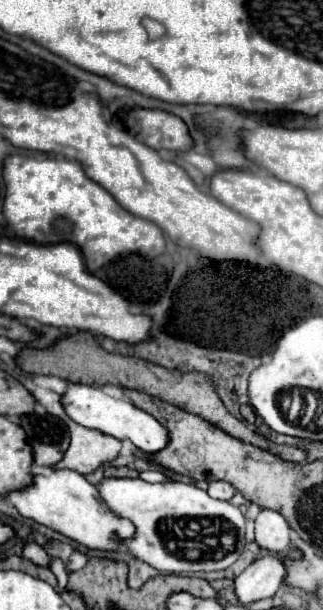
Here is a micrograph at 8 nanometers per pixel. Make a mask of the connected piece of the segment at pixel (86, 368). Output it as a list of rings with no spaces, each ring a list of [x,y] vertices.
[[[77,332],[73,336],[67,336],[63,340],[59,340],[53,348],[49,350],[33,350],[33,348],[25,348],[19,352],[17,360],[19,368],[27,374],[43,374],[43,376],[57,376],[63,378],[67,382],[75,382],[75,384],[111,384],[111,386],[121,386],[121,388],[131,388],[131,390],[139,390],[145,392],[149,396],[161,398],[177,408],[183,408],[185,412],[197,414],[201,418],[205,418],[207,422],[215,424],[217,428],[221,428],[223,432],[249,442],[257,448],[263,448],[287,462],[305,462],[307,460],[307,452],[301,448],[293,448],[293,446],[279,446],[273,444],[269,440],[265,440],[263,436],[255,434],[253,430],[249,430],[245,426],[245,422],[237,420],[233,414],[229,414],[229,410],[223,406],[215,384],[211,380],[209,374],[201,374],[201,372],[189,372],[189,374],[181,374],[177,370],[165,370],[157,364],[133,358],[133,356],[121,356],[121,354],[111,354],[105,352],[99,344],[95,344],[95,338],[89,332]]]

